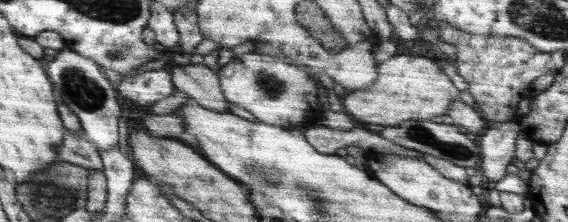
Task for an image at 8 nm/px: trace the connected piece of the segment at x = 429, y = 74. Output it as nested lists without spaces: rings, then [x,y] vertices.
[[[428,53],[399,54],[378,66],[378,82],[366,90],[346,94],[344,108],[364,122],[380,126],[396,126],[410,119],[431,119],[450,110],[453,100],[458,99],[458,88],[436,66],[436,59]]]

